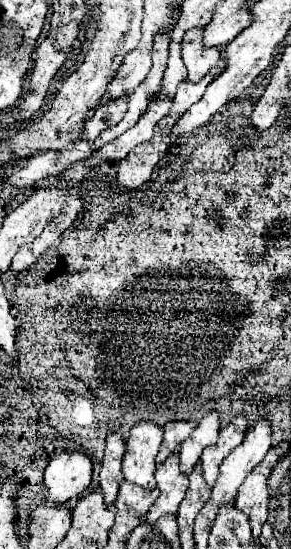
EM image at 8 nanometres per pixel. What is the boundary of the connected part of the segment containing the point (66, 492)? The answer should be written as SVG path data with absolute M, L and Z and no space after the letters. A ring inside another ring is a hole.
M63 451L51 457L45 469L45 487L51 503L65 503L83 493L93 475L93 461L79 451Z

